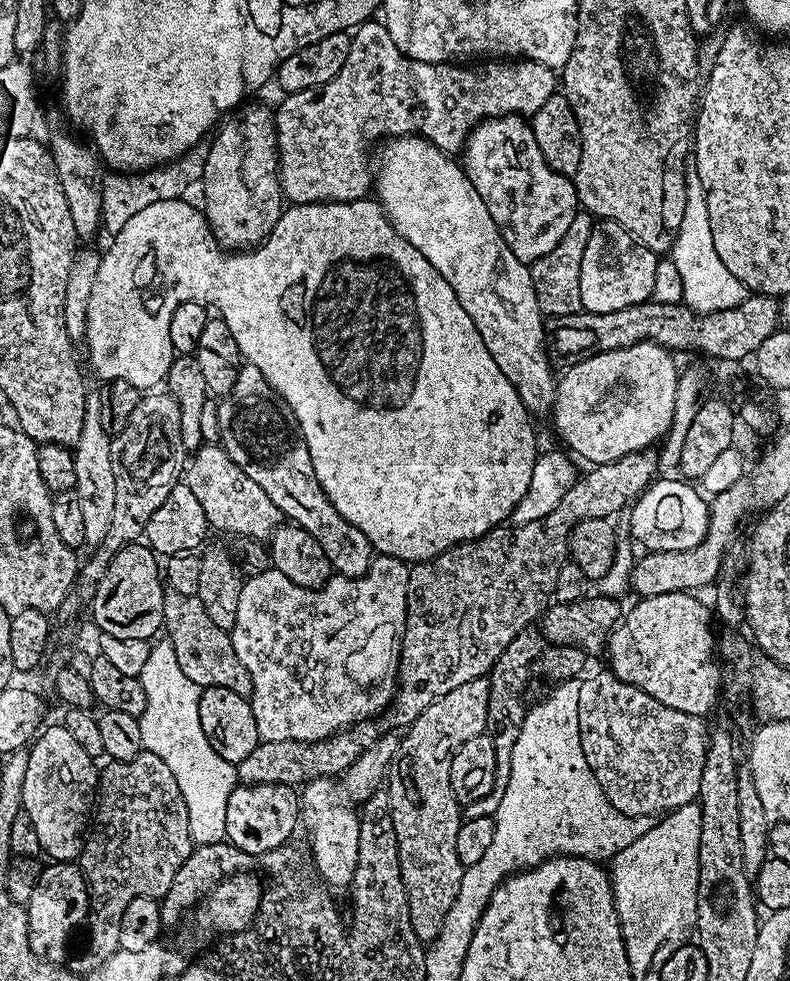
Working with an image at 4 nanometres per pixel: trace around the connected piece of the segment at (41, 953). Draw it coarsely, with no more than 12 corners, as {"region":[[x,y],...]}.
{"region":[[76,862],[41,867],[28,903],[30,950],[60,962],[88,918]]}

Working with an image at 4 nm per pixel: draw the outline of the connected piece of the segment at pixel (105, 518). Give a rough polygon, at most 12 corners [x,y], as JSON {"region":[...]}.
{"region":[[89,391],[72,452],[84,542],[100,544],[114,515],[113,437]]}

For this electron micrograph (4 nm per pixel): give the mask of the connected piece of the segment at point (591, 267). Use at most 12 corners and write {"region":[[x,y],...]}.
{"region":[[613,220],[582,254],[583,311],[645,303],[657,253]]}

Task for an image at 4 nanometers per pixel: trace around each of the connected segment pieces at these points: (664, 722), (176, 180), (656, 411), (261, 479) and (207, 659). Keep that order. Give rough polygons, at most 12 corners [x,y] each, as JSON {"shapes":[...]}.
{"shapes":[[[608,670],[580,686],[582,754],[610,806],[699,797],[701,717]],[[208,144],[144,173],[103,178],[101,225],[116,235],[147,206],[203,179]],[[649,340],[585,356],[550,419],[595,466],[659,445],[680,381]],[[247,362],[219,397],[221,448],[333,573],[372,544],[330,502],[290,406]],[[165,591],[163,631],[202,690],[251,697],[231,635],[197,596]]]}

